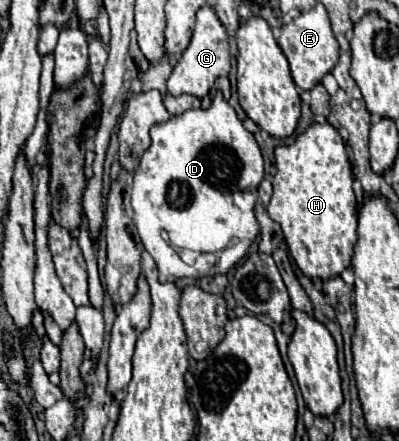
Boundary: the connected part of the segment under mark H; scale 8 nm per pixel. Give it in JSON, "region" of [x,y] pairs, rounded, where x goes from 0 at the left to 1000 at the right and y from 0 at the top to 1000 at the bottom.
{"region":[[[782,279],[732,329],[692,333],[687,351],[692,397],[672,488],[707,515],[722,569],[772,633],[847,628],[877,605],[897,546],[892,447],[867,324],[832,283]]]}

